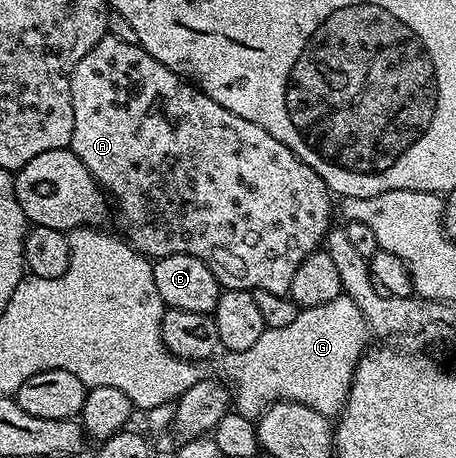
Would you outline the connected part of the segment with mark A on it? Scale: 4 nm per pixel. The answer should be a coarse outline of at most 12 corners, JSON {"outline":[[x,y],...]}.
{"outline":[[139,43],[74,65],[70,149],[155,261],[287,295],[322,177]]}

